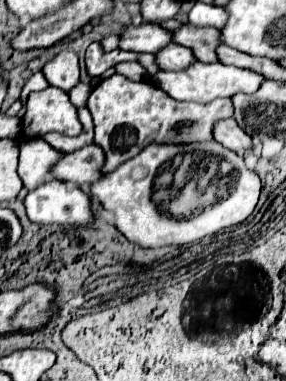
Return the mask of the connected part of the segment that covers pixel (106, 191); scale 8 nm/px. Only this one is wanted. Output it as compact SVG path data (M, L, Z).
M205 141L196 142L191 144L180 145L168 145L160 143L150 143L148 147L144 147L144 151L140 151L136 157L132 157L130 161L122 163L118 169L114 169L112 173L104 175L102 179L98 179L96 183L90 185L90 191L92 195L96 195L96 199L100 201L100 205L110 211L114 215L112 223L114 227L132 243L140 245L140 247L162 247L162 245L186 245L186 243L192 243L192 241L198 241L202 237L208 237L208 235L214 235L216 231L220 229L226 229L226 227L232 227L232 225L238 225L242 221L246 221L256 203L258 203L258 195L260 195L260 177L242 167L238 169L238 179L236 179L236 185L234 189L230 191L230 195L226 199L220 199L218 203L214 205L208 205L206 209L202 209L200 215L196 217L190 217L190 219L172 219L172 217L166 217L162 215L156 205L152 203L152 187L154 187L154 177L156 177L156 171L162 163L174 159L178 154L191 153L202 150L207 154L213 156L221 156L223 146L218 142Z

